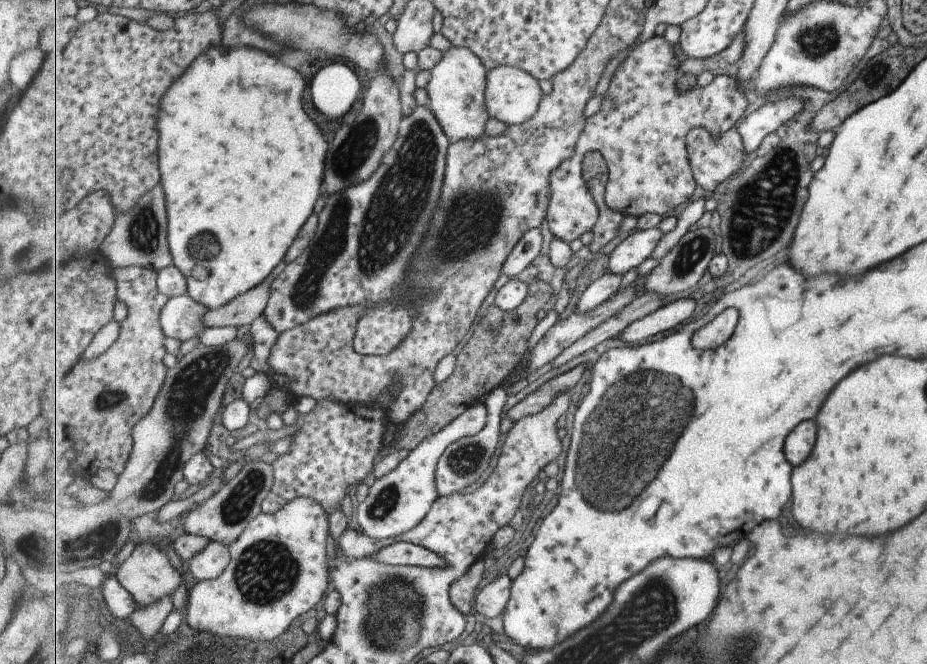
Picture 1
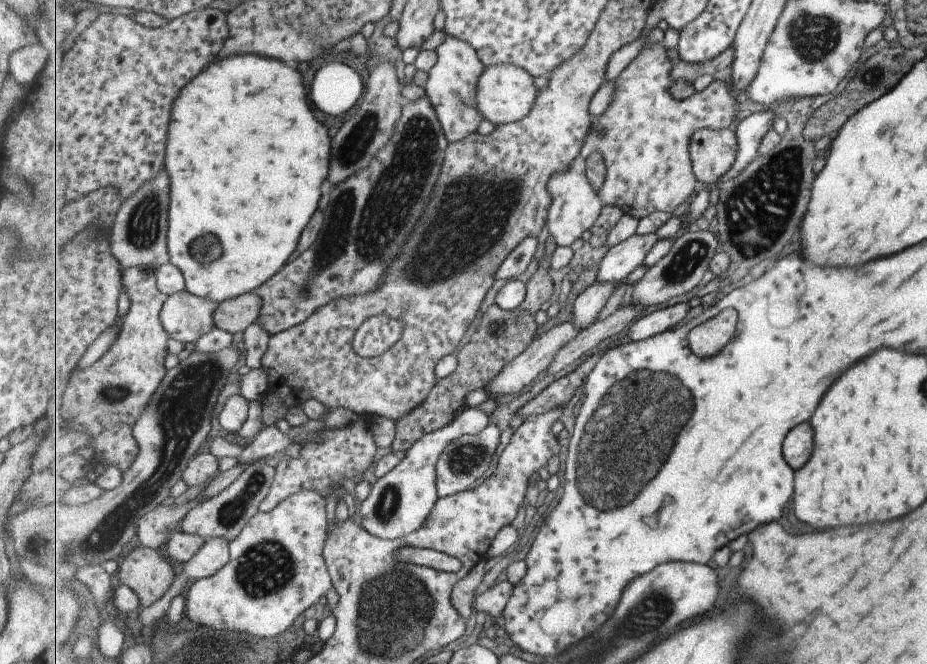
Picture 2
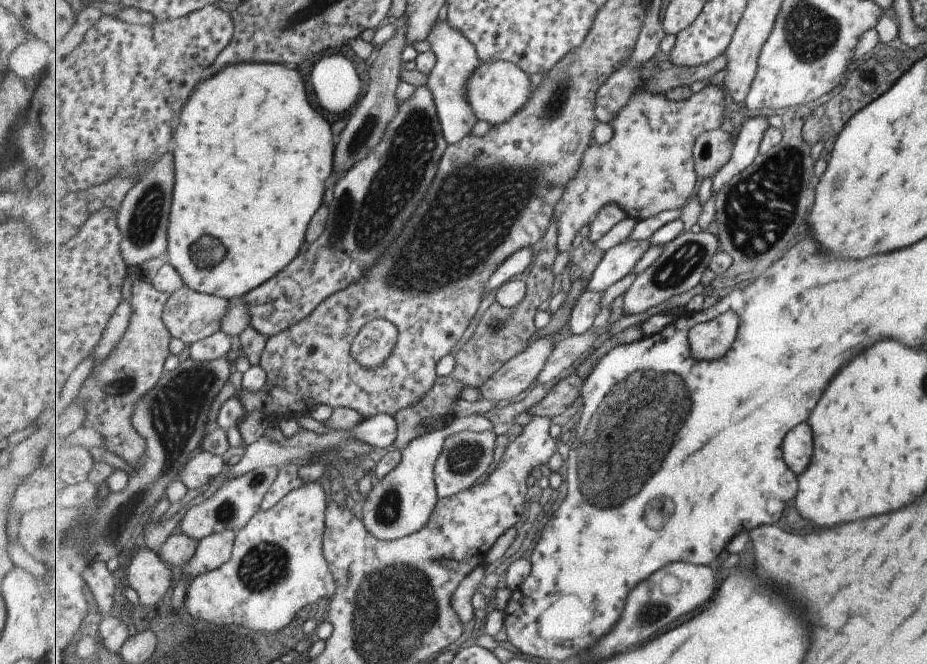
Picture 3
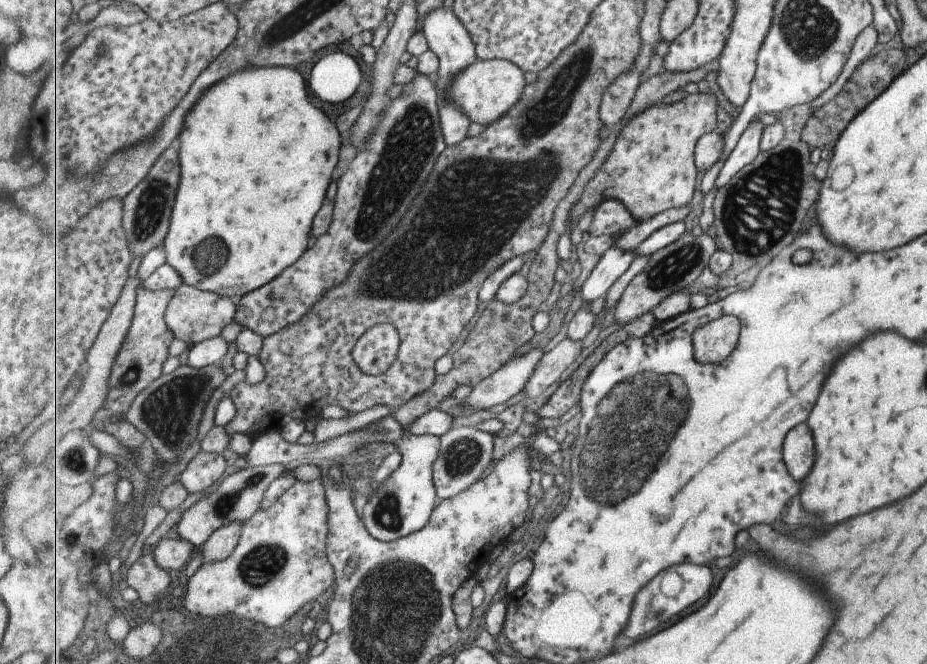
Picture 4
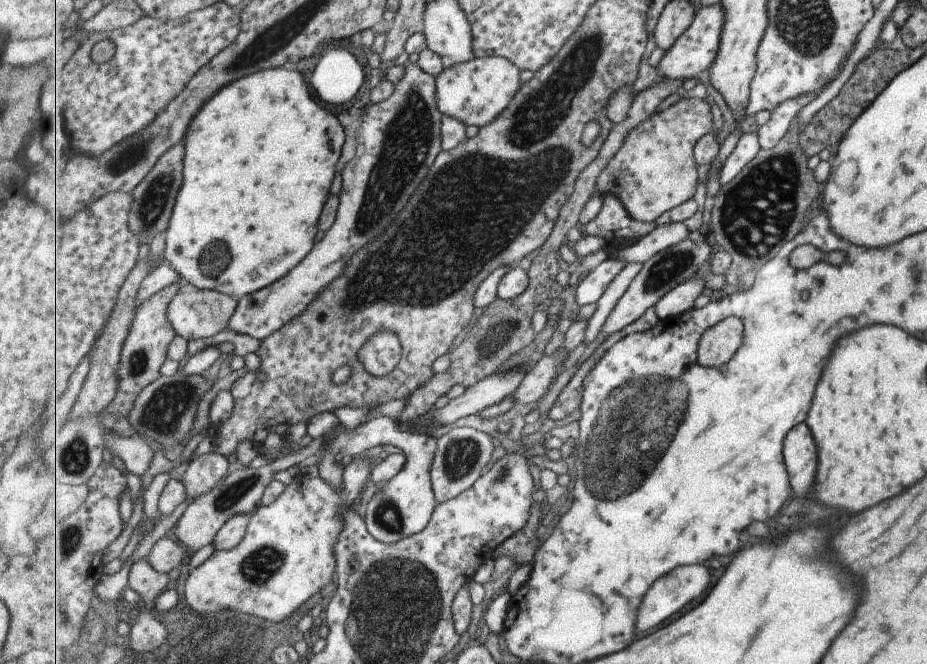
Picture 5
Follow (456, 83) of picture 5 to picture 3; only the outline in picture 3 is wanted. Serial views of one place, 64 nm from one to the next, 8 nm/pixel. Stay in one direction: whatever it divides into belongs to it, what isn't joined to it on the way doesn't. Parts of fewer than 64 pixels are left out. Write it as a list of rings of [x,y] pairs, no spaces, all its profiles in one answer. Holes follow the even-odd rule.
[[[511,61],[481,63],[477,74],[469,82],[469,104],[476,111],[477,118],[488,122],[490,125],[501,124],[515,118],[532,101],[533,85],[529,74],[517,63]]]

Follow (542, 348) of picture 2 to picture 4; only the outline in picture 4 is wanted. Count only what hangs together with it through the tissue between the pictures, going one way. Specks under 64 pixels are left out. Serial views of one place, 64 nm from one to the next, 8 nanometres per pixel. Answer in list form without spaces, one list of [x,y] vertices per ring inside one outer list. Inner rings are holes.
[[[533,348],[531,352],[517,356],[503,365],[496,373],[484,378],[480,385],[474,387],[471,396],[461,401],[463,410],[489,410],[503,404],[523,392],[533,378],[539,362],[548,350]]]

